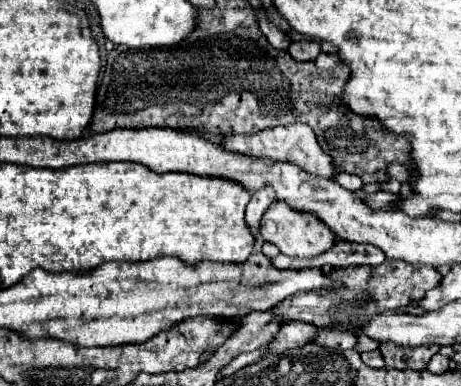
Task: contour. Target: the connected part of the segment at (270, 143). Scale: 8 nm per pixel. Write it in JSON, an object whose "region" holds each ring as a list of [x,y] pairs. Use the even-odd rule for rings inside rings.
{"region":[[[302,122],[266,128],[262,132],[250,134],[250,136],[246,136],[246,134],[242,134],[242,136],[226,136],[222,140],[222,148],[226,148],[226,150],[230,148],[230,152],[240,152],[240,154],[246,154],[246,156],[274,158],[274,160],[280,160],[280,162],[290,162],[290,164],[296,164],[296,166],[304,168],[310,174],[324,176],[324,178],[334,178],[338,174],[338,170],[334,168],[332,156],[326,154],[320,148],[320,144],[318,144],[312,128],[308,124],[302,124]]]}

